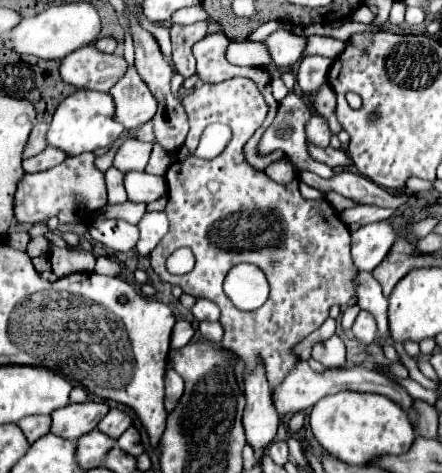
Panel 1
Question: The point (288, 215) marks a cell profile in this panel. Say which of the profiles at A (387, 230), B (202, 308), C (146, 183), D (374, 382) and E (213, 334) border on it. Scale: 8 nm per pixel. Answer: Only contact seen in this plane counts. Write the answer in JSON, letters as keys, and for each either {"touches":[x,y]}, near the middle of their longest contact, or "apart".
{"A":{"touches":[350,252]},"B":{"touches":[213,302]},"C":{"touches":[166,185]},"D":{"touches":[286,376]},"E":{"touches":[223,332]}}

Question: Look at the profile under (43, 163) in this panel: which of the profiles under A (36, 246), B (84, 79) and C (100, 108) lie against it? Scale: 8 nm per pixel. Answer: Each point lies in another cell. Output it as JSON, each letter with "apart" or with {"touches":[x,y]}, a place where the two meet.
{"A":"apart","B":"apart","C":{"touches":[58,148]}}

